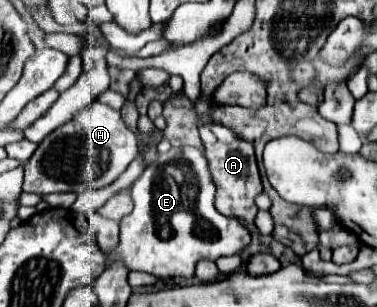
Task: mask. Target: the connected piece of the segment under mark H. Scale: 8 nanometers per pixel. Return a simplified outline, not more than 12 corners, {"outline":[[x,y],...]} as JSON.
{"outline":[[95,100],[25,164],[23,192],[99,190],[137,156]]}

